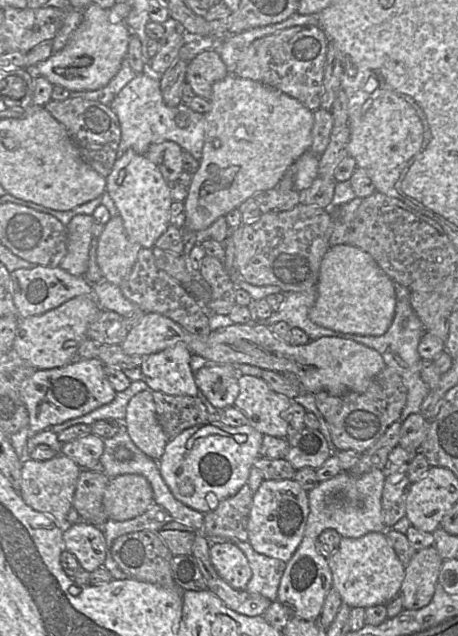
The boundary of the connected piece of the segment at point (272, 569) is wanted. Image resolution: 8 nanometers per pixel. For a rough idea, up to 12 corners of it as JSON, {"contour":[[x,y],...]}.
{"contour":[[231,539],[252,576],[245,591],[276,601],[286,563]]}

